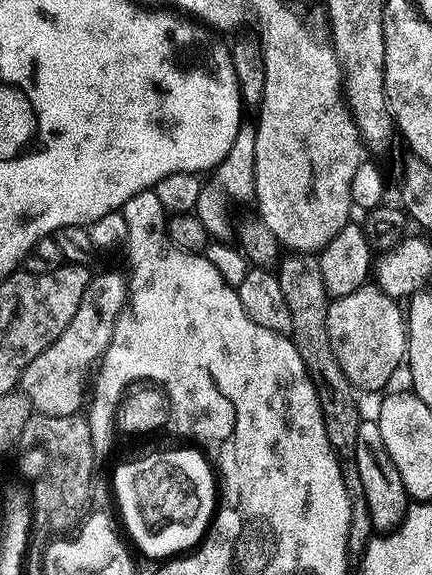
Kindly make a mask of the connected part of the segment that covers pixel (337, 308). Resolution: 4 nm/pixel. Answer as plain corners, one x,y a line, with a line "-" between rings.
367,285
356,289
356,293
348,293
344,297
339,299
331,298
330,307
328,308
328,317
326,318
326,328
328,329
328,341
332,345
332,353
336,357
336,361
340,365
340,369
344,373
344,377
348,377
351,387
357,389
359,392
362,391
378,391
381,387
386,387
390,383
390,378
398,371
398,366
403,366
404,360
407,358
406,354
406,341
408,338
408,319
400,308
399,300
393,299
385,295
376,285

